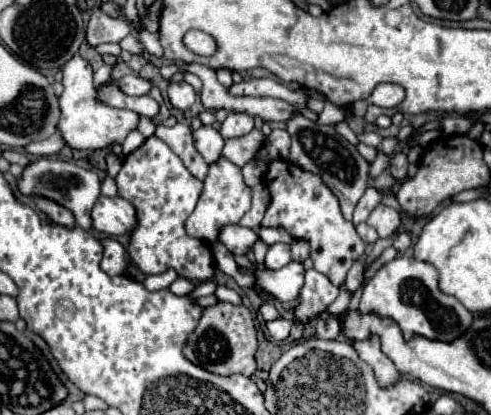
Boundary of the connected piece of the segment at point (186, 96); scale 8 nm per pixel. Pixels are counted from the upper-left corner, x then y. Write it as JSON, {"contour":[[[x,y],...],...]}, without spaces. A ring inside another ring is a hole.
{"contour":[[[186,81],[170,83],[168,85],[168,99],[170,99],[172,107],[186,111],[186,109],[192,107],[192,103],[196,99],[196,93],[194,93],[194,89]]]}

